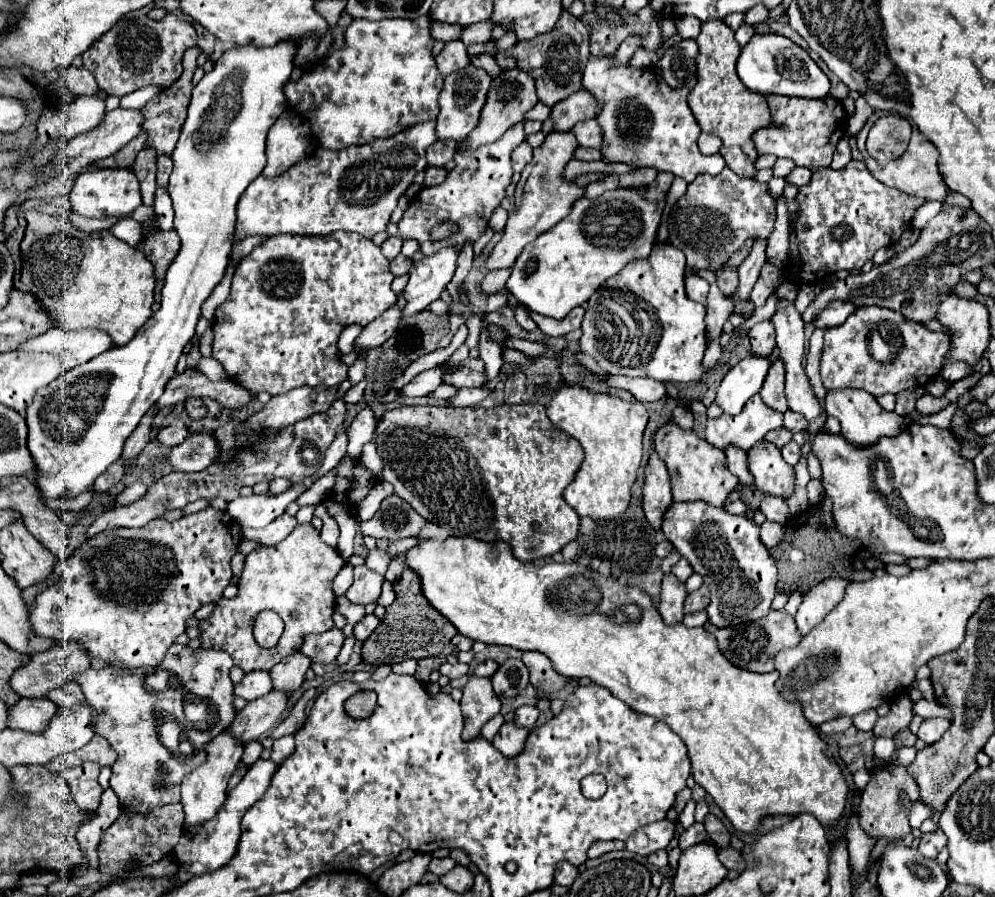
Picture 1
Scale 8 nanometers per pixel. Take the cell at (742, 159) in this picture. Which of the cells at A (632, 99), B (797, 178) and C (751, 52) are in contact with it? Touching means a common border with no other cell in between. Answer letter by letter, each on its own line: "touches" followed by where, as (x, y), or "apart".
A: touches (692, 112)
B: apart
C: touches (740, 78)

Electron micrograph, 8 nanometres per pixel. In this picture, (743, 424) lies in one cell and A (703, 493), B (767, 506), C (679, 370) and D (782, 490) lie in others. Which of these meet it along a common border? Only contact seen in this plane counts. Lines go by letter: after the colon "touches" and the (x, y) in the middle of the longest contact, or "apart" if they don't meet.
A: touches (712, 444)
B: apart
C: apart
D: touches (754, 444)

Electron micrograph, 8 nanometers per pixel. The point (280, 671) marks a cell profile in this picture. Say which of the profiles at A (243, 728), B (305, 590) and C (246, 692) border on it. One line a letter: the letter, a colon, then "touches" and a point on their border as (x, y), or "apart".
A: touches (281, 690)
B: touches (282, 659)
C: touches (270, 679)

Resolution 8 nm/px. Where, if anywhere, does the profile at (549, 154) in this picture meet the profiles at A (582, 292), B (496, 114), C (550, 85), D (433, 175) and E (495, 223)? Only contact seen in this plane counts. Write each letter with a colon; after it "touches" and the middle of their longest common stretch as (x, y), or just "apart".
A: touches (545, 231)
B: apart
C: apart
D: apart
E: touches (505, 221)

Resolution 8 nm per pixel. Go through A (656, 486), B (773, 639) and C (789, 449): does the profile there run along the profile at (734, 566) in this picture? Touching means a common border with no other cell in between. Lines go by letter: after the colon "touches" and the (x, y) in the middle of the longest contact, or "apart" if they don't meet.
A: touches (664, 514)
B: touches (738, 624)
C: apart

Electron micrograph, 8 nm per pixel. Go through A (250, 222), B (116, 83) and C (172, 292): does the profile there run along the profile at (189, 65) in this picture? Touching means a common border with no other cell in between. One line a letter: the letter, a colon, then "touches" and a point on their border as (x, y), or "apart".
A: apart
B: touches (182, 67)
C: touches (184, 121)

